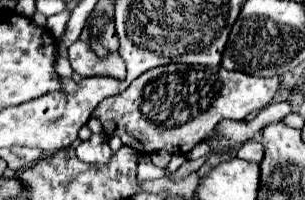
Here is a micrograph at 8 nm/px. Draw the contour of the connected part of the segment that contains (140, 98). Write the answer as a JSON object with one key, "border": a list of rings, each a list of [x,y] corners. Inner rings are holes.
{"border":[[[171,63],[171,65],[163,65],[163,67],[145,71],[121,95],[101,101],[93,113],[101,121],[105,135],[113,133],[113,135],[121,137],[123,145],[135,149],[137,153],[155,153],[159,149],[165,149],[169,153],[187,155],[197,143],[209,139],[223,119],[245,121],[249,113],[259,111],[265,105],[269,105],[275,91],[279,89],[279,83],[281,83],[281,77],[269,77],[269,79],[249,77],[245,73],[225,71],[221,67]]]}

